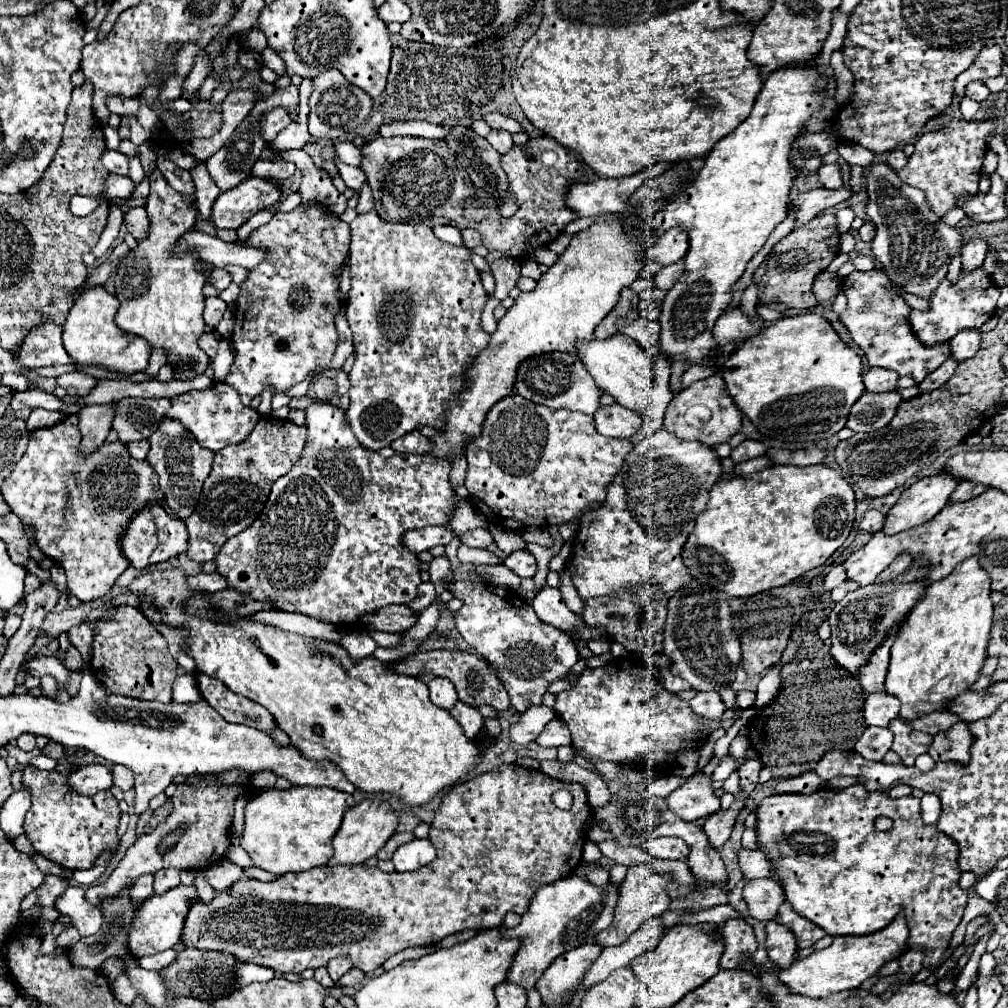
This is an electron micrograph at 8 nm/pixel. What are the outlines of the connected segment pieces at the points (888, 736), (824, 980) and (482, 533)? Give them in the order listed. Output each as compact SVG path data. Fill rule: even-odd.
M868 727L860 739L856 741L856 751L864 757L864 759L870 759L870 761L882 761L886 751L890 749L892 745L892 731L890 729L884 729L884 727Z
M900 913L890 925L886 925L884 929L872 935L834 937L830 947L822 951L814 951L806 959L796 959L790 967L780 969L780 981L786 983L792 989L792 993L800 993L812 999L828 997L840 991L858 989L862 981L876 975L888 961L894 961L904 953L904 949L908 947L908 935L910 931L908 931L904 913Z
M472 529L466 531L464 535L460 535L460 541L466 543L468 547L476 547L476 549L486 549L490 543L494 543L492 535L488 529Z

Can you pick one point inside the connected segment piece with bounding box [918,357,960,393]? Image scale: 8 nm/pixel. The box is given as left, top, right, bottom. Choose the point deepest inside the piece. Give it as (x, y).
(937, 378)

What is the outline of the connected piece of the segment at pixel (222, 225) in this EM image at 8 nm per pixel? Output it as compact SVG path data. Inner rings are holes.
M248 177L240 187L218 195L212 207L212 223L216 229L238 229L256 211L272 207L278 199L280 187L274 181Z

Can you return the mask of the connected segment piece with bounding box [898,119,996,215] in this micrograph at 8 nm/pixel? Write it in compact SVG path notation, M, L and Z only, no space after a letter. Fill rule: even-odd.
M952 119L950 127L940 131L928 131L920 135L914 145L914 153L908 157L904 169L898 171L902 183L922 189L926 193L926 203L936 215L946 215L956 207L956 199L960 195L976 195L978 181L982 173L982 159L986 153L986 139L994 135L996 123L990 119L982 121L962 121Z

